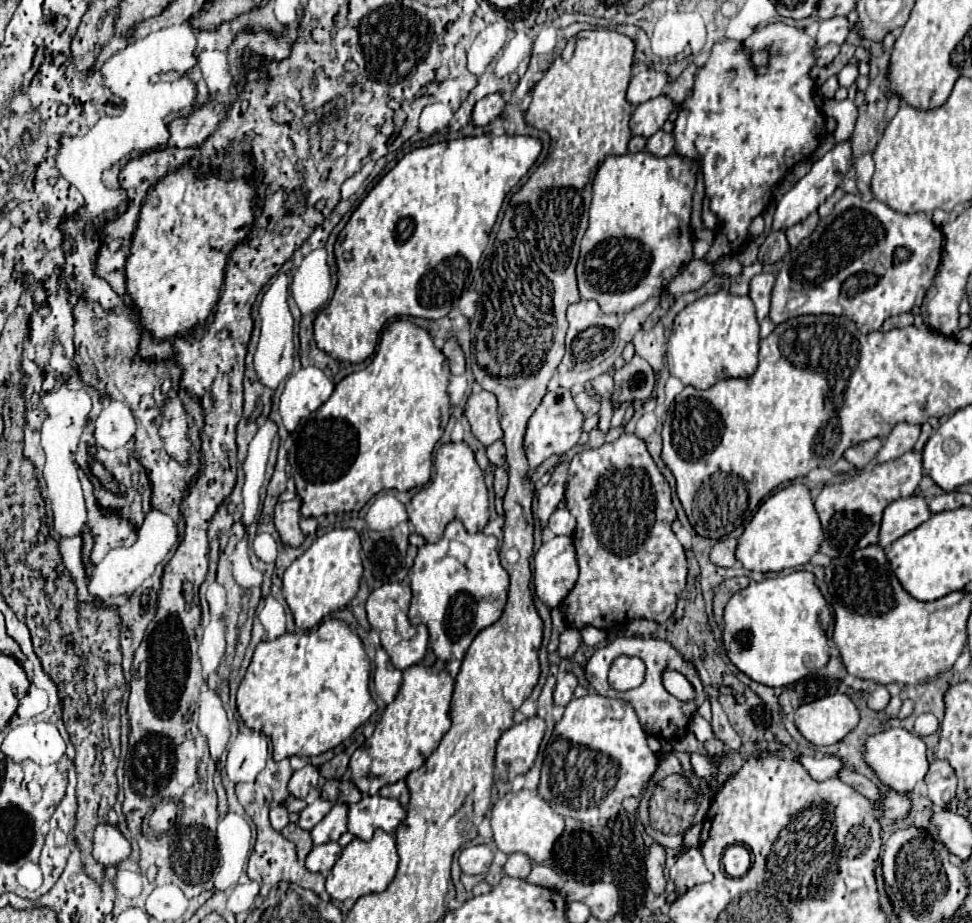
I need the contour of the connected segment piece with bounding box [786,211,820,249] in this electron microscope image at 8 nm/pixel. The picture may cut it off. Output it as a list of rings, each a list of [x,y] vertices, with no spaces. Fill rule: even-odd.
[[[814,211],[814,213],[810,213],[806,219],[802,219],[798,225],[794,225],[794,227],[790,227],[790,229],[786,231],[786,237],[788,237],[792,249],[796,249],[796,247],[800,245],[800,241],[806,239],[806,237],[816,229],[818,219],[820,219],[820,217],[818,217],[818,211]]]

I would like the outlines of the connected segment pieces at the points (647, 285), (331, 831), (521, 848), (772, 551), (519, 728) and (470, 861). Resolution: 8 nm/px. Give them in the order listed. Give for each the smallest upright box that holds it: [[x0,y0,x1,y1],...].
[[576,151,698,315],[312,803,348,845],[490,789,564,863],[736,483,822,573],[496,715,546,781],[460,845,494,875]]

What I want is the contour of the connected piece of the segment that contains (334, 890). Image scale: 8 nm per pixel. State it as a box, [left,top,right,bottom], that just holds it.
[326,829,400,901]

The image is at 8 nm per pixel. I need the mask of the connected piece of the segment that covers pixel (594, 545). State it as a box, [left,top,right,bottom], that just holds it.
[560,433,688,633]

